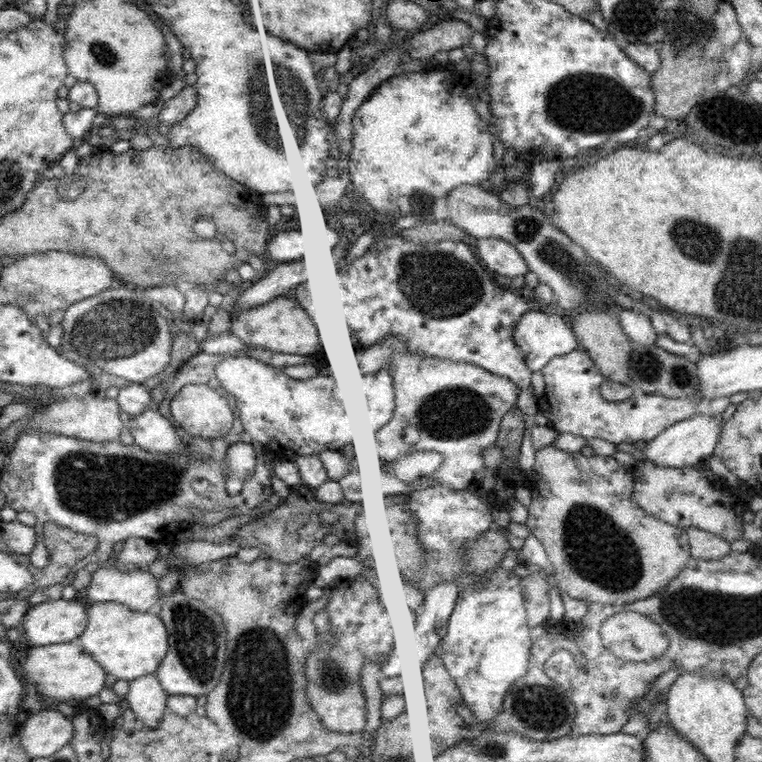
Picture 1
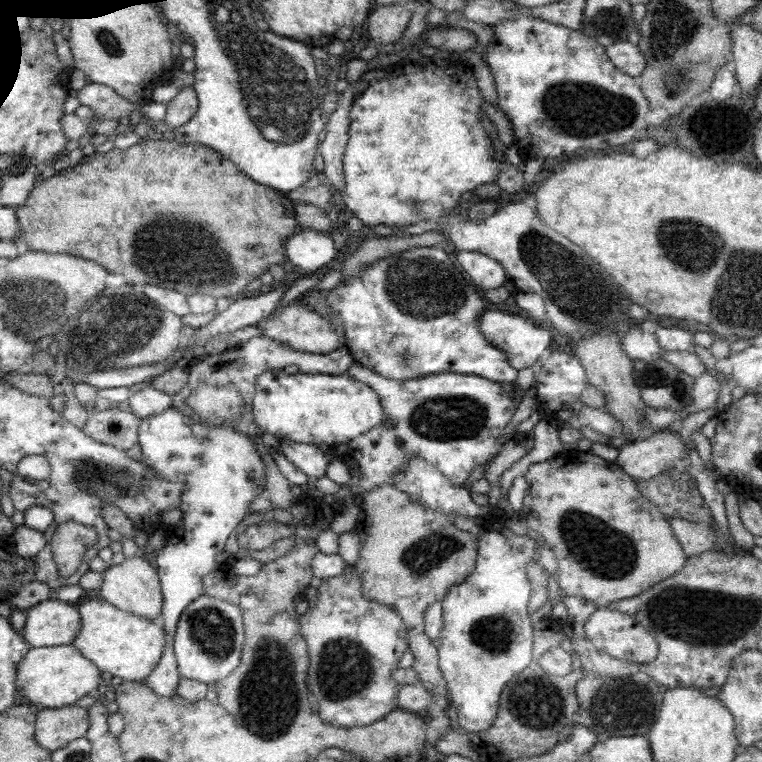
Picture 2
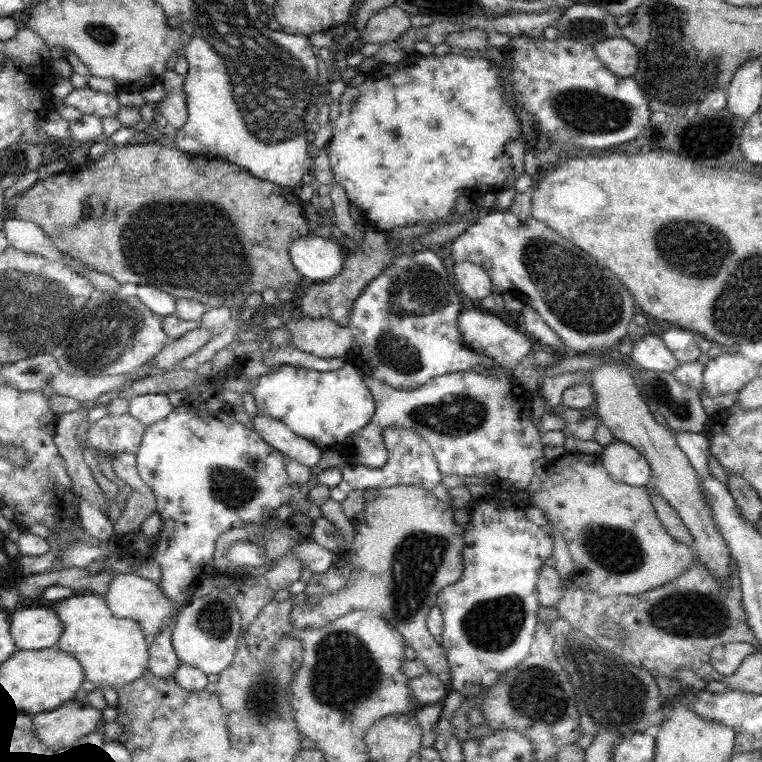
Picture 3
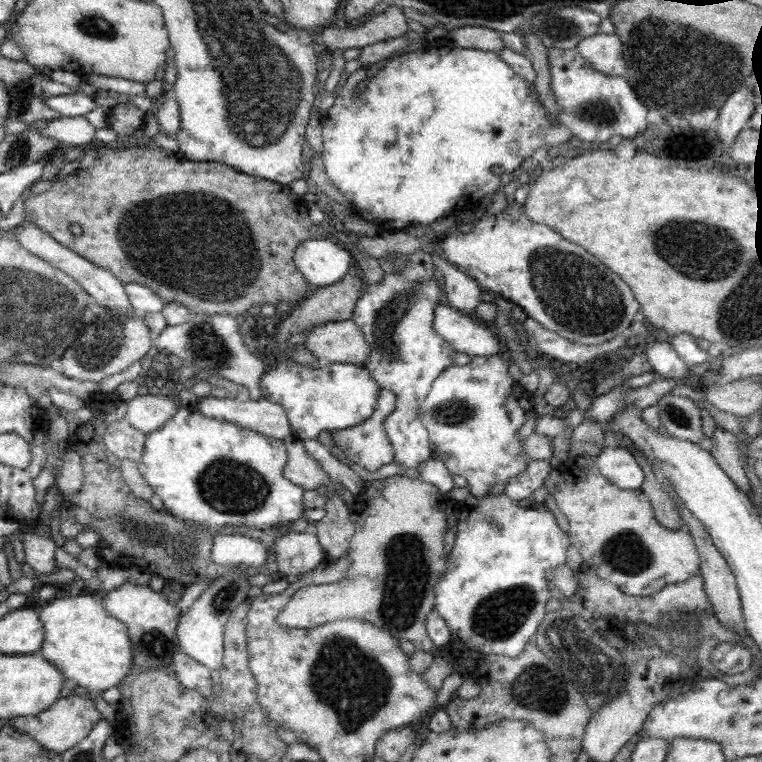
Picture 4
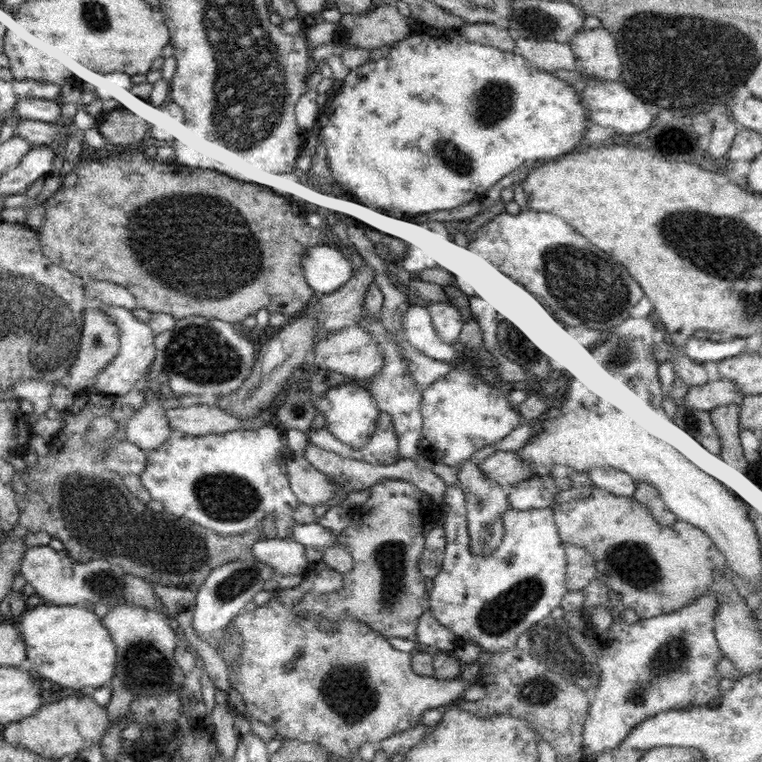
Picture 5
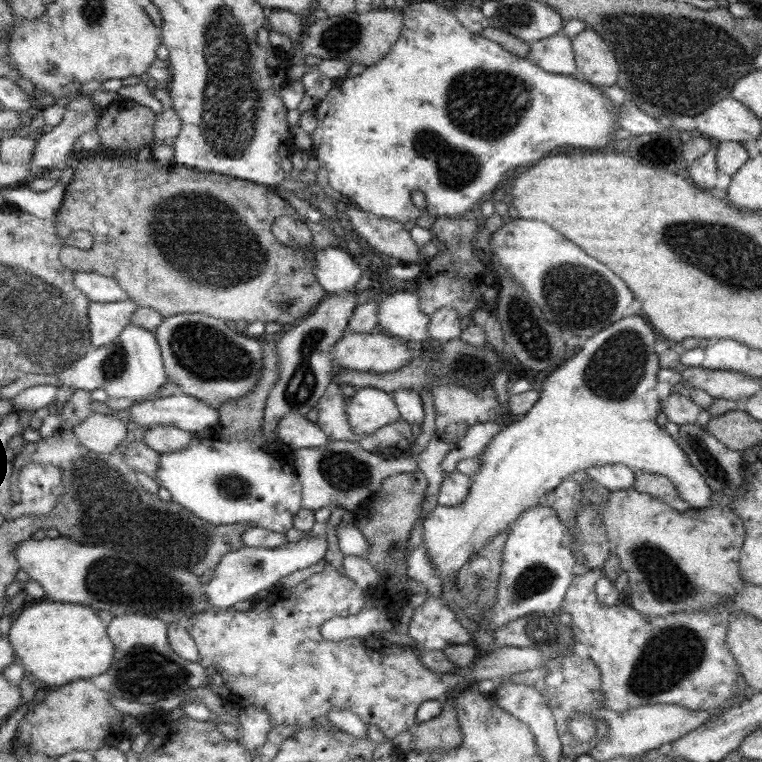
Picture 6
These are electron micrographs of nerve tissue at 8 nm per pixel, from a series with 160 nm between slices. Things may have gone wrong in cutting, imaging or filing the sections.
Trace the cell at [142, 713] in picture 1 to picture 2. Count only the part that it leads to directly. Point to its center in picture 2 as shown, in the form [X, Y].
[222, 471]

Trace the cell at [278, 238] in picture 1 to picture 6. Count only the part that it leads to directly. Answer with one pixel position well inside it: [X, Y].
[336, 272]

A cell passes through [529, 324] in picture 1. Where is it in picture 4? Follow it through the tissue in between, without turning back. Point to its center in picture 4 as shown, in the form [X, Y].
[465, 337]

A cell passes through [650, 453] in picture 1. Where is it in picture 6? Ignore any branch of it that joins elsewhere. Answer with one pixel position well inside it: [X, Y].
[612, 478]

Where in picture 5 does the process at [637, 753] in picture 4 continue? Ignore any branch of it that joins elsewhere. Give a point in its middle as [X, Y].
[659, 761]

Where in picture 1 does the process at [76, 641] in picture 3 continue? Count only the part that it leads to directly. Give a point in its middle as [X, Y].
[128, 644]

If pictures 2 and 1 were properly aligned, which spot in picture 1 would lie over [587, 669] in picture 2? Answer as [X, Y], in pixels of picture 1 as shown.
[595, 667]

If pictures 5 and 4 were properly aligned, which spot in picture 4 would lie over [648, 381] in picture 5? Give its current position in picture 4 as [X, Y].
[643, 389]

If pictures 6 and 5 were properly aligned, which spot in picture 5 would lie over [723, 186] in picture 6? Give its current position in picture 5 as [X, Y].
[728, 178]

